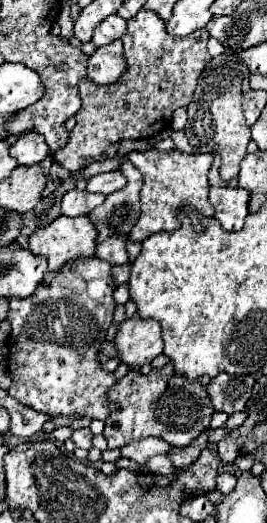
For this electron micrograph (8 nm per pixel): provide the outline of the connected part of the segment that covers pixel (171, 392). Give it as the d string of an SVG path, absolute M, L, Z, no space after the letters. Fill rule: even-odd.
M170 362L162 370L152 370L150 374L130 370L122 380L114 384L114 388L110 388L108 398L110 418L106 420L104 428L108 448L122 448L148 436L162 438L174 448L184 448L210 428L210 416L214 412L208 392L200 380L188 380L180 376L174 372Z

